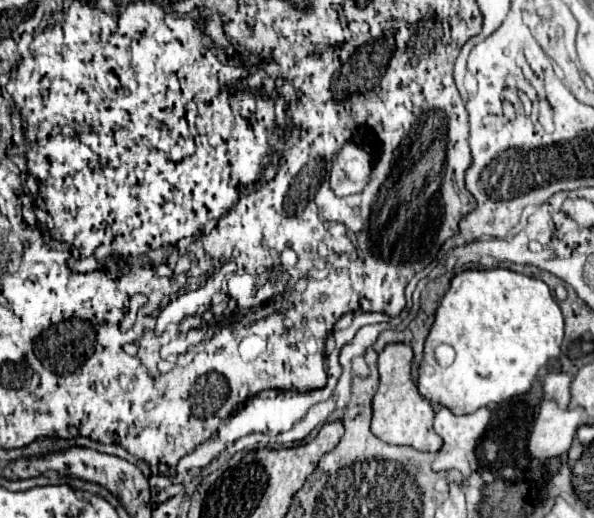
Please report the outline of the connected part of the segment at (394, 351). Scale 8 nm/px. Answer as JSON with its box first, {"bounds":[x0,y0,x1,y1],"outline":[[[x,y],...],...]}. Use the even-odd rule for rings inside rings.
{"bounds":[372,344,442,452],"outline":[[[388,344],[378,358],[380,388],[372,400],[372,424],[374,436],[388,444],[412,446],[422,452],[438,452],[442,448],[442,438],[432,430],[434,410],[432,404],[420,396],[416,384],[410,378],[412,348],[406,344]]]}

